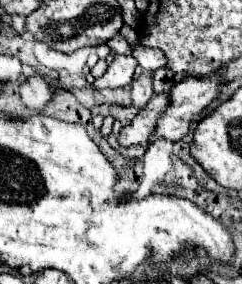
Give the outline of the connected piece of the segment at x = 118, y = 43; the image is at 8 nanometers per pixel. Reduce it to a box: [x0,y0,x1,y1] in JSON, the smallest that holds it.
[110,33,132,55]

